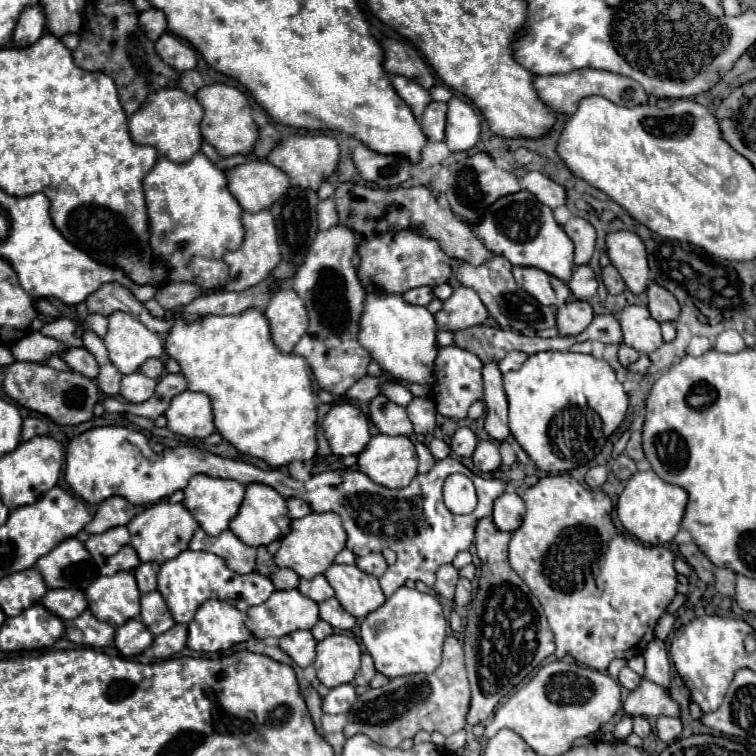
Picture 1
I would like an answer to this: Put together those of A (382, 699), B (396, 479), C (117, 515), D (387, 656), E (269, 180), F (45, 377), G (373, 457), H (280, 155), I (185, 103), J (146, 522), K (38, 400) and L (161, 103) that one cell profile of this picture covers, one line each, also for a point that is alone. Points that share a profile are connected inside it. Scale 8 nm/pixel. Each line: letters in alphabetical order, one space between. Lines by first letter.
A
B G
C
D
E
F K
H
I L
J

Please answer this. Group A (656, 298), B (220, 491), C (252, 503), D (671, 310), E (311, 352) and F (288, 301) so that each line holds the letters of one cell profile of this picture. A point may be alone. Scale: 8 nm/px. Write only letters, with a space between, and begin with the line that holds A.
A D
B
C
E
F

